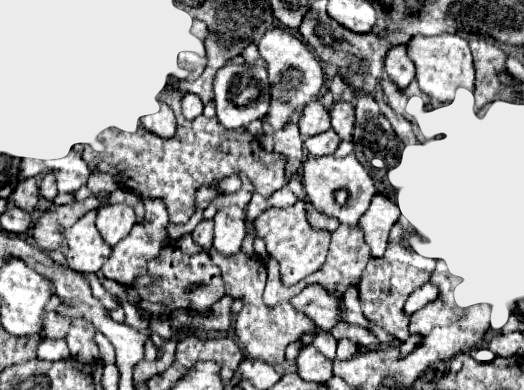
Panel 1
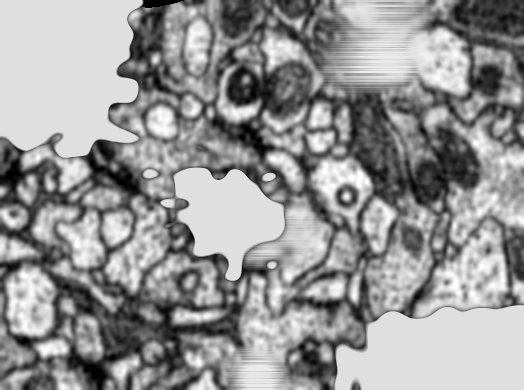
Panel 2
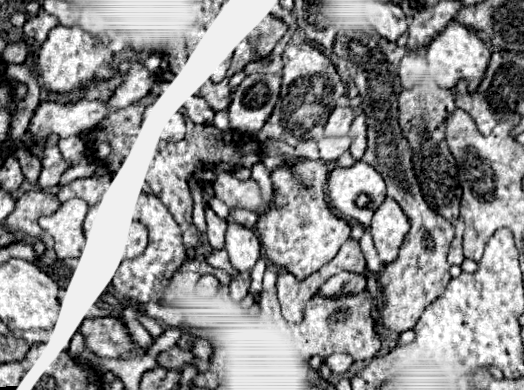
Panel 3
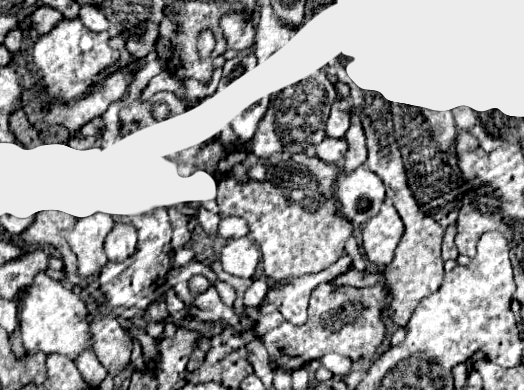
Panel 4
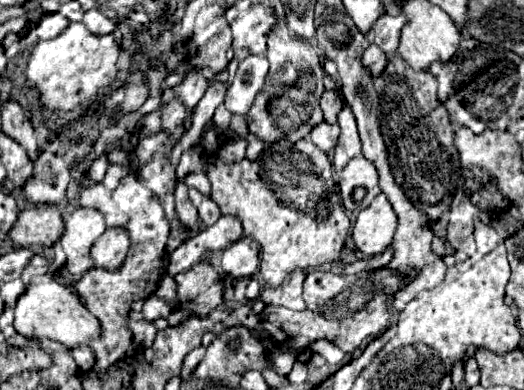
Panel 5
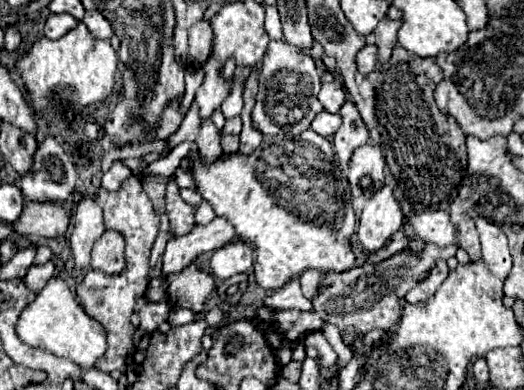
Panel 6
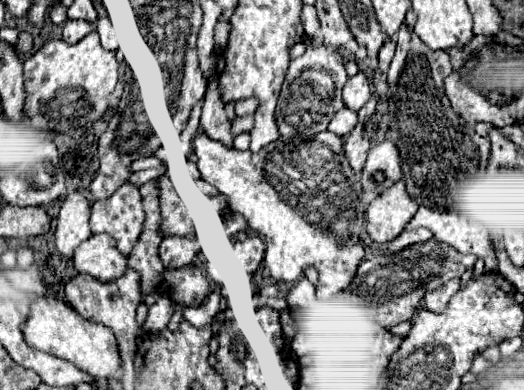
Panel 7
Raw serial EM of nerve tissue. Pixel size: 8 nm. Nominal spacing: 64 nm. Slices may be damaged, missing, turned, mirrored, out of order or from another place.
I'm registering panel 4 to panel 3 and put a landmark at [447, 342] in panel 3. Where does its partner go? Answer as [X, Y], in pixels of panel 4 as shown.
[439, 334]

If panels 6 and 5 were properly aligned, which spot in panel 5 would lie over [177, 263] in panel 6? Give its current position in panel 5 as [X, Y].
[187, 265]

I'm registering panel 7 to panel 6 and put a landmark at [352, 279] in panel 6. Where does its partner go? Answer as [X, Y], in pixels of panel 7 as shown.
[357, 274]

